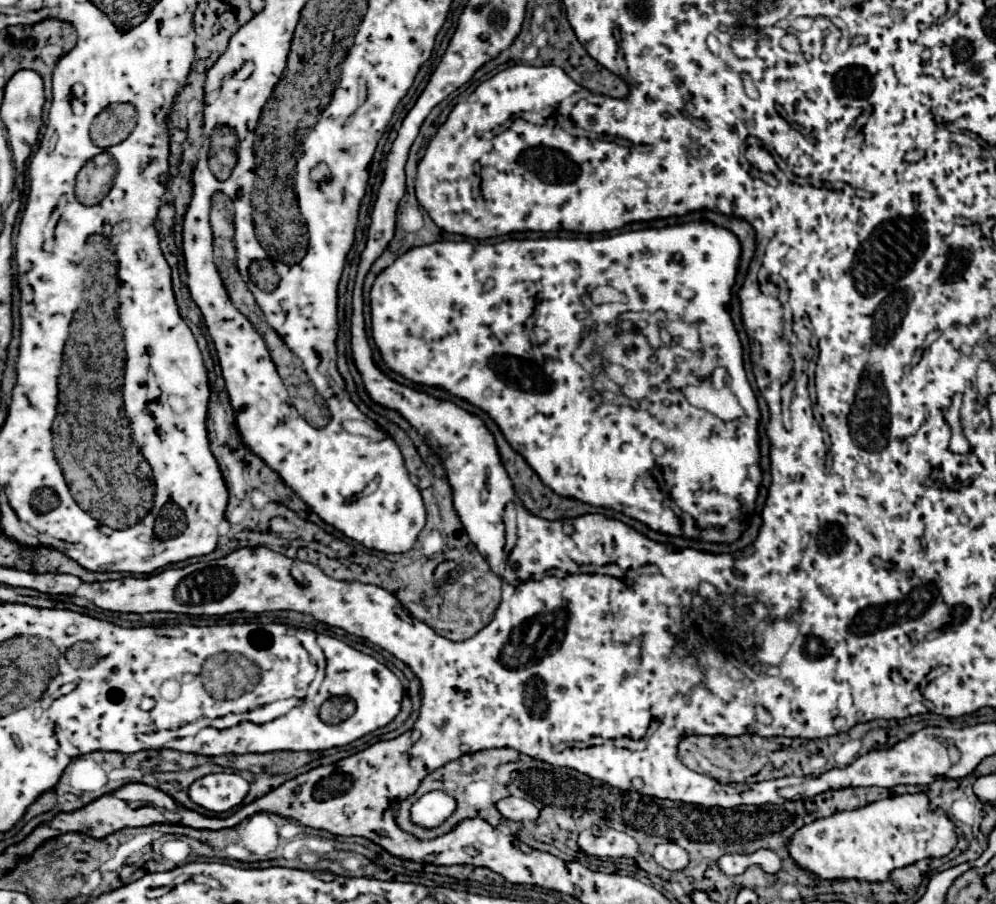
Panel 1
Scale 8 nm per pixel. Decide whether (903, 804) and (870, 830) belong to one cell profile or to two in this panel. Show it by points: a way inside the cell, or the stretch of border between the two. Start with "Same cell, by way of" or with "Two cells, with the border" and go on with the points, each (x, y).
Same cell, by way of (865, 828)

